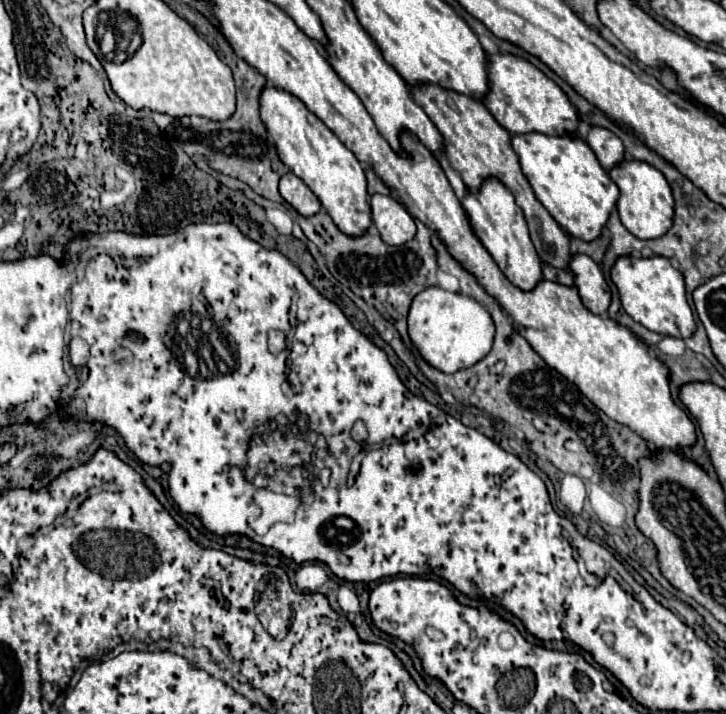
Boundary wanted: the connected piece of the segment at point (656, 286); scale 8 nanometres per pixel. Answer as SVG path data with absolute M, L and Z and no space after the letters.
M652 256L652 258L620 258L612 272L612 282L618 286L620 300L624 310L642 326L646 326L652 332L658 332L660 336L672 336L672 338L690 338L696 332L696 320L692 316L692 308L686 298L686 286L684 276L680 270L672 266L672 262L664 256Z

